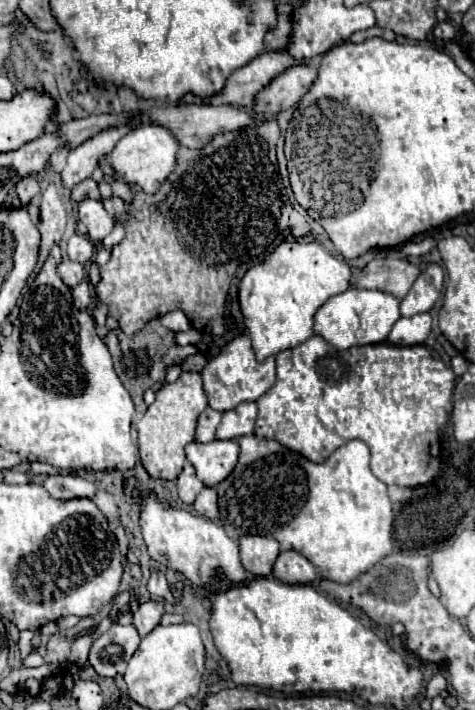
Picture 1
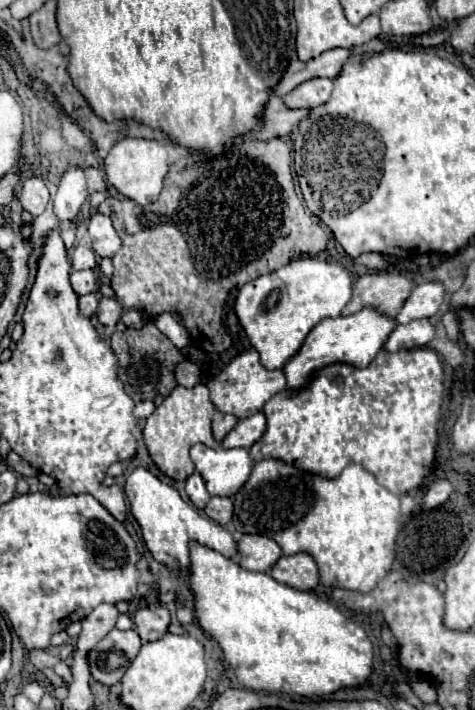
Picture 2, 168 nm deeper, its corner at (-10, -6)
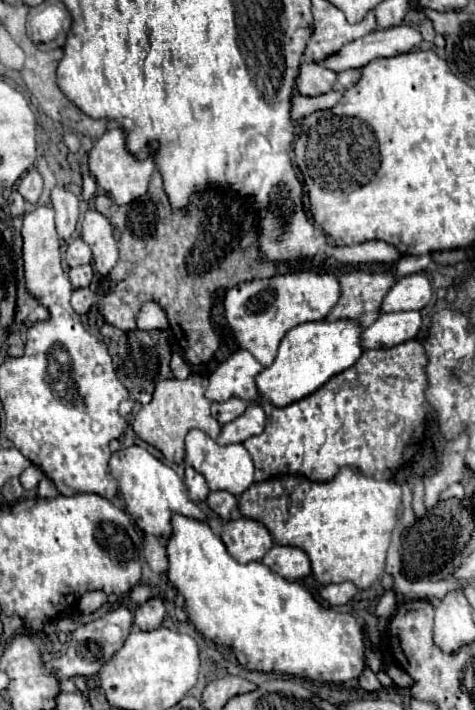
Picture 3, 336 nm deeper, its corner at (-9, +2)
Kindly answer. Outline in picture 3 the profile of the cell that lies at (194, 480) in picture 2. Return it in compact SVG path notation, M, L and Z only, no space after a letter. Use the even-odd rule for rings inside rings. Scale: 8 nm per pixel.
M187 464L187 468L185 468L185 484L187 484L187 488L189 488L189 498L191 498L193 502L203 502L203 500L207 498L209 486L207 486L205 478L203 478L193 466L189 466L189 464Z

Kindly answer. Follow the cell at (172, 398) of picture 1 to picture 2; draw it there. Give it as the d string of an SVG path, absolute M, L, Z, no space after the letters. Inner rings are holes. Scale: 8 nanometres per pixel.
M198 384L194 388L176 386L160 406L152 412L152 416L144 424L144 444L152 456L152 460L158 464L158 468L174 478L174 480L186 480L194 472L194 464L188 456L188 450L192 444L202 442L210 448L218 448L218 442L212 436L210 430L210 418L216 412L214 404L210 402L208 388L204 384Z

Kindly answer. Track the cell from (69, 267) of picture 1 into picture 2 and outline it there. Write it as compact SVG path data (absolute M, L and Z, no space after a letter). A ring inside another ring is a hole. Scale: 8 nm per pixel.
M72 270L70 280L72 280L72 288L78 296L98 290L98 276L94 270Z

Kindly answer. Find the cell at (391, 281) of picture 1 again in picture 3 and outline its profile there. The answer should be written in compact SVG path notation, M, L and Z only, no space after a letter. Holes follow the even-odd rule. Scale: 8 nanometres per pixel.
M349 272L339 278L341 284L341 298L337 306L331 310L327 318L355 318L357 322L363 322L363 328L371 326L379 314L381 314L381 302L389 294L389 290L395 286L395 276L391 272Z

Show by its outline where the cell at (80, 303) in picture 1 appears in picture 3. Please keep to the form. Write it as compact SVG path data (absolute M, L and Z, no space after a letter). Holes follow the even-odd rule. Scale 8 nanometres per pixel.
M79 288L79 290L73 290L71 306L77 314L87 314L95 300L97 300L97 294L91 288Z

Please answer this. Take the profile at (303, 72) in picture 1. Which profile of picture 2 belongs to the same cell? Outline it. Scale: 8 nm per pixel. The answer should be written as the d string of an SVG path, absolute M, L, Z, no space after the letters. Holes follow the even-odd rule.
M312 78L296 86L290 94L284 96L288 108L316 108L328 102L332 92L332 80L328 78Z

